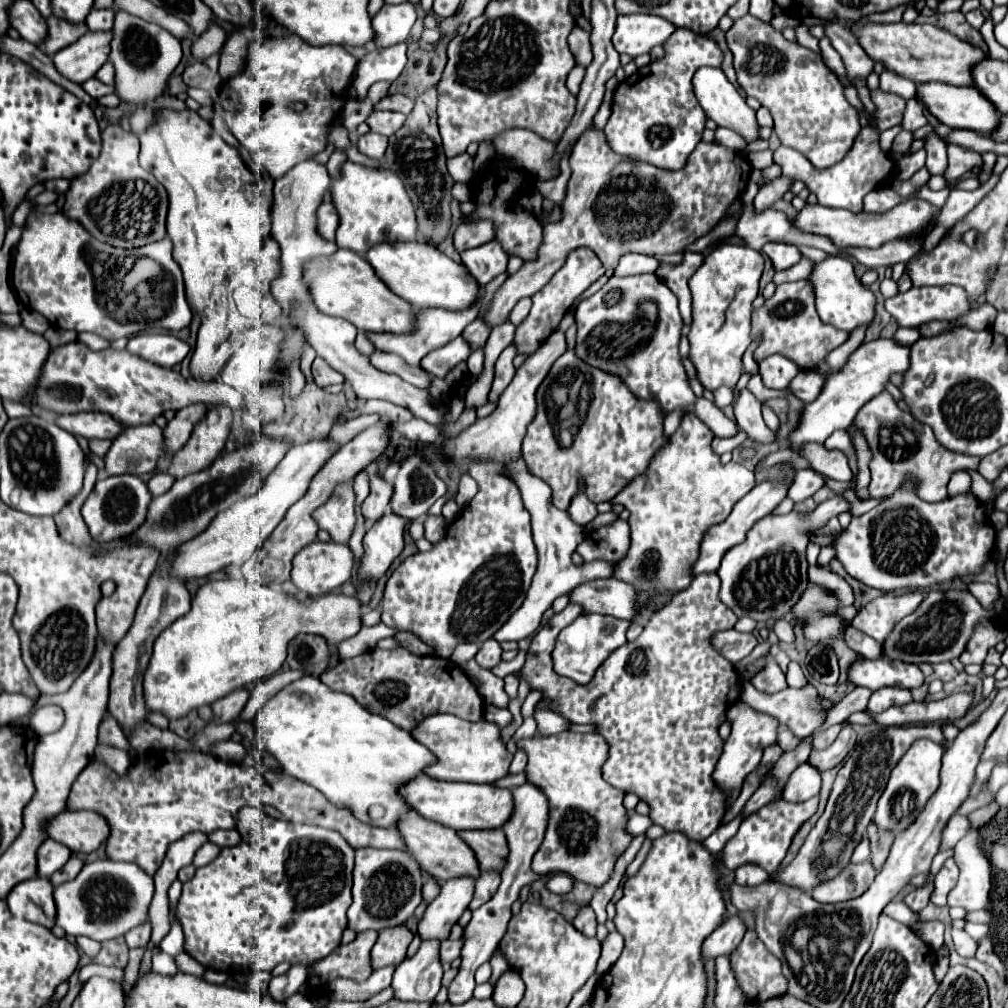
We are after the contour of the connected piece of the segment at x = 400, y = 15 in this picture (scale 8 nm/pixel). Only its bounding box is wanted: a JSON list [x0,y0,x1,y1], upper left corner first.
[373,3,417,47]

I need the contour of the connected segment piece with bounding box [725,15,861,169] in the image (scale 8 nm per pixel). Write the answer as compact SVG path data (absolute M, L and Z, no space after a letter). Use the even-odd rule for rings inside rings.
M753 15L737 19L733 27L725 33L725 39L729 51L733 53L733 65L737 71L739 85L749 97L755 97L763 107L771 111L775 119L775 133L779 135L781 143L803 153L817 169L825 169L839 163L853 145L853 139L861 131L861 125L857 109L845 99L843 85L839 83L837 75L831 73L831 69L823 63L821 55L801 47L799 43L789 43L781 35L781 31L773 29L769 23L763 23Z

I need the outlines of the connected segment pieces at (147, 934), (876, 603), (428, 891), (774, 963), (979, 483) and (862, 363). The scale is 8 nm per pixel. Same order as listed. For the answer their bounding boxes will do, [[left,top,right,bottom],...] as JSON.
[[125,921,151,947],[851,591,923,643],[423,879,439,903],[729,929,787,1001],[967,471,995,503],[789,339,911,457]]

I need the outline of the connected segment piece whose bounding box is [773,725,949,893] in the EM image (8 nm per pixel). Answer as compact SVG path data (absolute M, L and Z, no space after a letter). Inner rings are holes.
M939 725L881 727L863 735L863 739L855 745L855 749L849 753L849 757L845 759L843 767L837 773L825 813L819 817L817 825L807 835L795 861L791 861L785 869L777 871L773 881L789 887L799 887L801 891L811 893L813 887L817 887L819 883L825 883L827 879L835 879L835 875L839 875L839 871L847 867L855 847L861 843L863 833L875 815L877 801L885 791L891 769L899 763L899 759L907 753L907 749L917 739L931 739L943 743L945 749L949 747Z

